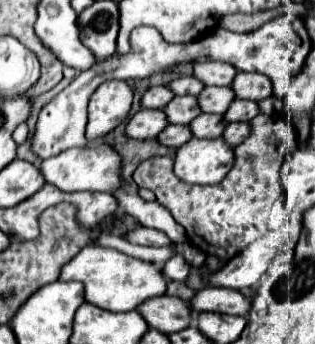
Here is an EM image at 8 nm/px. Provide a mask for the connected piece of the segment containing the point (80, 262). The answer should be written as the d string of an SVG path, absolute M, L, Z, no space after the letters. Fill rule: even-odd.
M84 246L70 262L62 266L58 280L82 282L84 300L110 312L134 310L140 302L162 296L166 292L166 280L160 268L152 266L150 262L142 262L138 258L126 256L118 250L98 248L98 246Z

